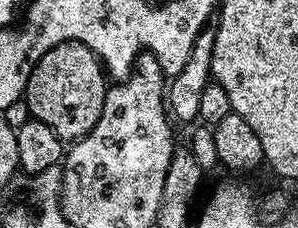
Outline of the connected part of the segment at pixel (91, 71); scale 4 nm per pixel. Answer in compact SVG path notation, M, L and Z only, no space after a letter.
M62 41L57 43L57 47L45 51L45 55L41 55L41 59L33 67L33 71L27 77L25 100L34 120L45 123L45 127L51 128L53 135L57 135L65 143L74 143L89 131L93 131L97 119L101 119L101 107L105 103L108 88L109 81L99 56L85 43Z

